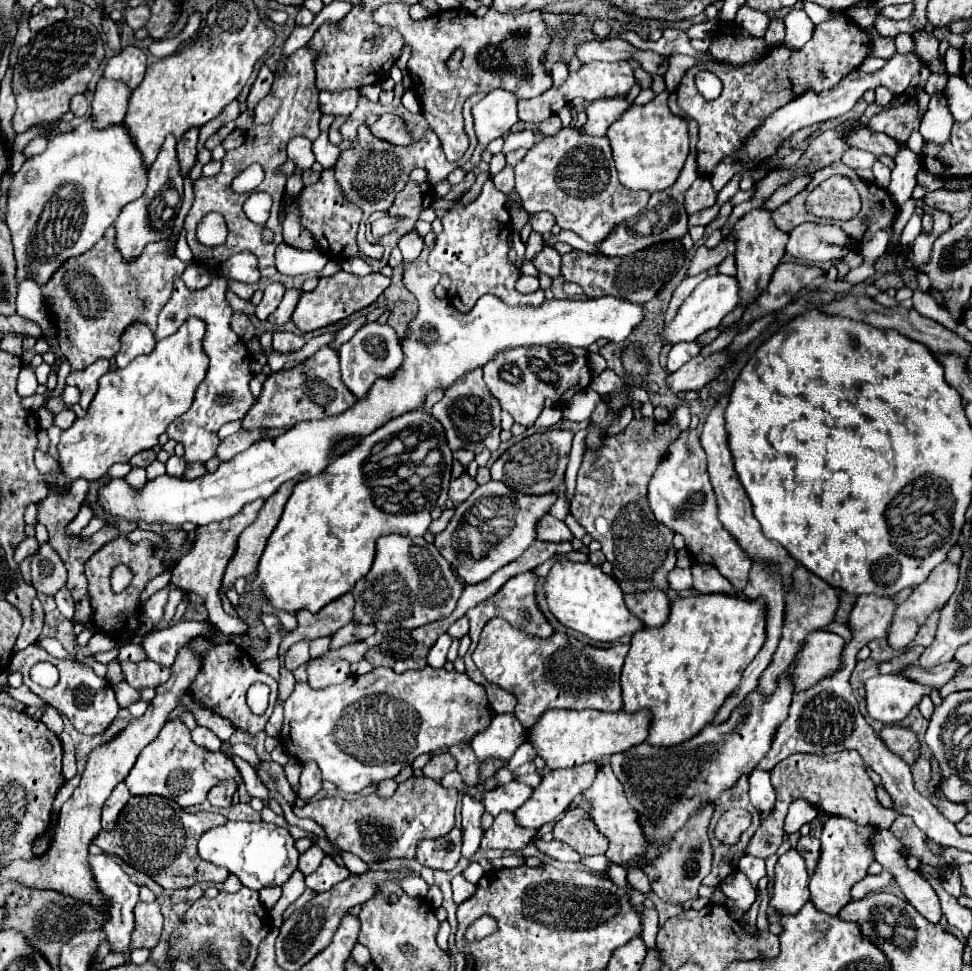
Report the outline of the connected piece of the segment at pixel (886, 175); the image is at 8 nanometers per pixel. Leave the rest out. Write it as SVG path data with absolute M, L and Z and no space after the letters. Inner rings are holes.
M876 159L872 166L872 172L876 185L887 189L891 180L891 169Z

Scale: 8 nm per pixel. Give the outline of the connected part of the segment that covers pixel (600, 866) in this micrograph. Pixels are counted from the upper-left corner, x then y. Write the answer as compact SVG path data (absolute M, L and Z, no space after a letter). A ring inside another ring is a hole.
M588 856L588 858L582 858L582 864L584 864L588 870L604 872L604 866L608 866L610 860L604 858L604 856Z

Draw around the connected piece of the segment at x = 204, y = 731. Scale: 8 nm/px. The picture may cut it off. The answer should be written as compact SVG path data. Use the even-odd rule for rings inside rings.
M200 726L192 730L192 742L206 750L220 750L222 746L222 740L214 732L210 732L208 728L200 728Z

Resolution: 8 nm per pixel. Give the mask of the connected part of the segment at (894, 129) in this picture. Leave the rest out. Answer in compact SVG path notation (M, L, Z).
M904 102L900 106L884 108L876 116L872 116L872 120L864 126L874 130L874 132L884 132L898 142L906 142L910 132L918 130L918 126L920 126L918 106Z

